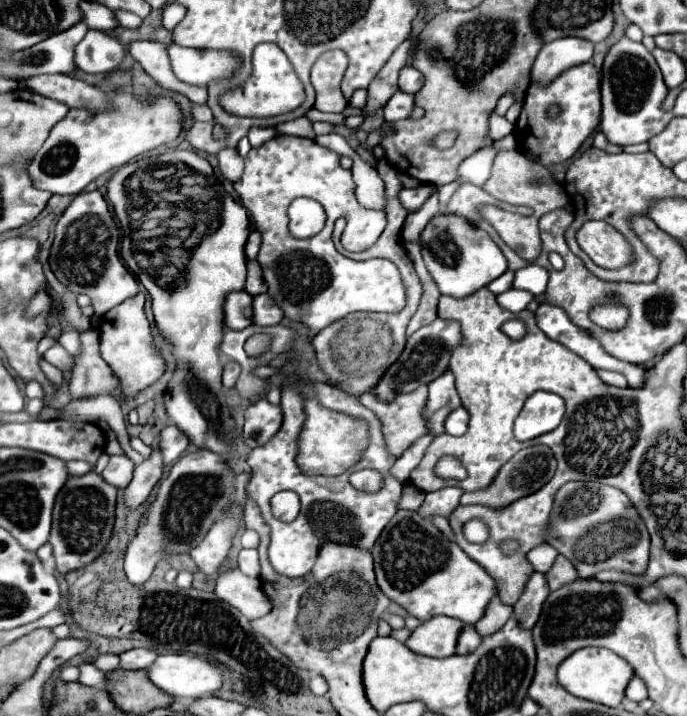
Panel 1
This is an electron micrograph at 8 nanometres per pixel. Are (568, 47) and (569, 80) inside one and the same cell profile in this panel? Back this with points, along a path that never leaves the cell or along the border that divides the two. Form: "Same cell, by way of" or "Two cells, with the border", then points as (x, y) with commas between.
Two cells, with the border (531, 83), (537, 83), (537, 85), (541, 86), (549, 85), (554, 79), (558, 78), (558, 75), (567, 71), (570, 67), (591, 62)

